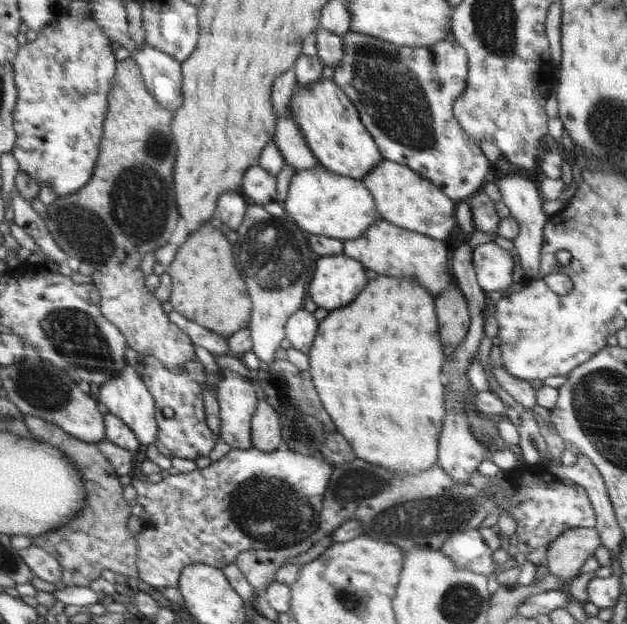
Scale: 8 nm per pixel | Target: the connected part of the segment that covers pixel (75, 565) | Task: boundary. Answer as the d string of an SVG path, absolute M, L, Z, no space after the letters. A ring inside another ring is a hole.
M25 415L23 421L28 428L29 437L48 442L62 450L73 462L85 480L87 493L82 509L66 525L39 535L33 544L46 550L62 568L62 582L65 586L89 587L93 580L101 576L103 570L121 573L131 585L139 581L137 572L138 548L136 535L127 530L129 501L123 500L123 486L115 468L99 454L94 444L87 444L80 438L65 432L46 420Z

